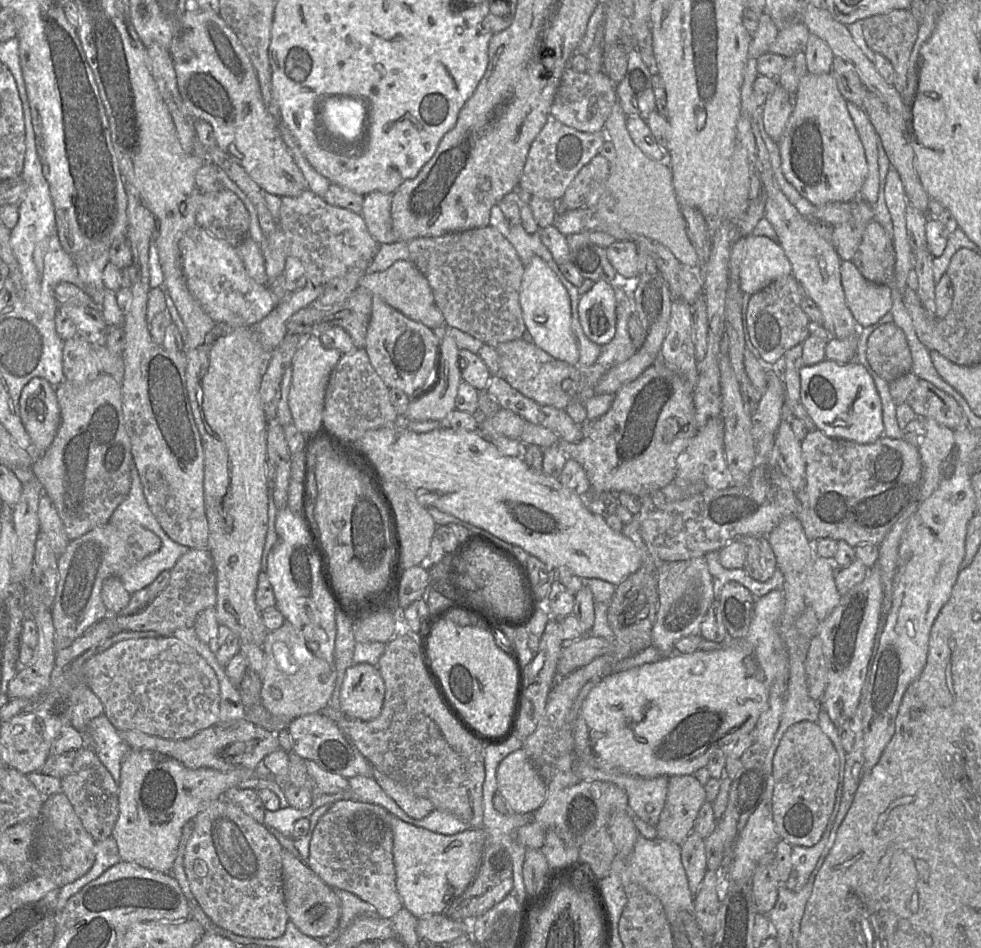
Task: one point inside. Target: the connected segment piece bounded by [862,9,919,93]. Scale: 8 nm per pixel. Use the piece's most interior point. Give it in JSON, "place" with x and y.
{"place":[893,34]}

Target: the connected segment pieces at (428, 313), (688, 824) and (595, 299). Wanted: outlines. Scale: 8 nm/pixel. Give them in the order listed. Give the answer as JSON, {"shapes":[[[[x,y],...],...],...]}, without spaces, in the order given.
{"shapes":[[[[398,260],[383,271],[365,274],[358,281],[358,286],[367,289],[372,295],[379,296],[389,306],[432,330],[436,327],[446,326],[445,318],[435,303],[429,282],[410,261]]],[[[693,774],[669,777],[666,803],[656,825],[657,838],[681,846],[694,831],[695,819],[705,802],[705,787]]],[[[599,280],[595,282],[593,287],[582,294],[578,305],[579,321],[583,329],[584,334],[596,344],[603,346],[611,341],[616,332],[616,300],[613,284],[605,280]]]]}

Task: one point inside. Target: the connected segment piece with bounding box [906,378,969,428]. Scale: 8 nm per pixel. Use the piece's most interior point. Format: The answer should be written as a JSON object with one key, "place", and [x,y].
{"place":[927,401]}

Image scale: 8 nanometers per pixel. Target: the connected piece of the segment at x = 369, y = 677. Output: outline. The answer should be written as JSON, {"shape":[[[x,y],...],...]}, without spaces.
{"shape":[[[352,664],[346,669],[339,693],[343,713],[357,720],[379,716],[384,705],[385,684],[377,665]]]}

